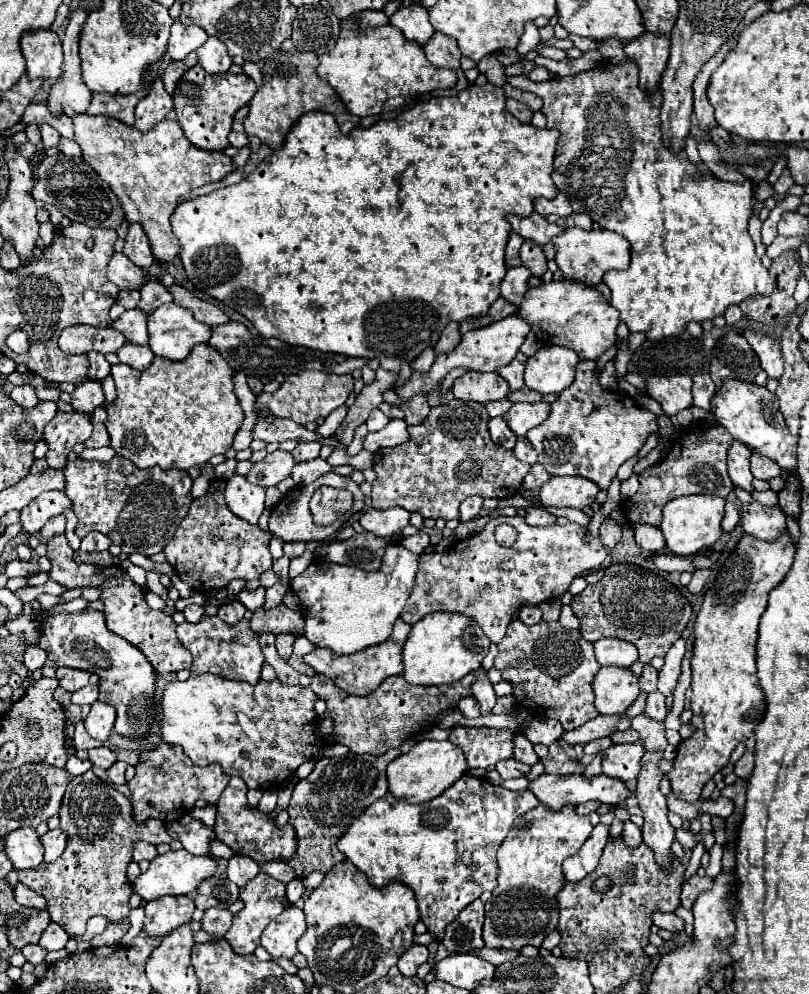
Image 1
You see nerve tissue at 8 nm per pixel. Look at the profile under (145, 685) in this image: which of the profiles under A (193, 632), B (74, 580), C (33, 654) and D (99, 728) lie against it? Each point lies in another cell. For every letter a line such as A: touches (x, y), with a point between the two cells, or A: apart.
A: apart
B: touches (129, 642)
C: touches (44, 651)
D: touches (114, 709)

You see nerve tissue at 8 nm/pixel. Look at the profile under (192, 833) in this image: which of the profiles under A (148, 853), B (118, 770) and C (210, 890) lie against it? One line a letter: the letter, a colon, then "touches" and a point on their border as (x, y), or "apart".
A: apart
B: apart
C: apart

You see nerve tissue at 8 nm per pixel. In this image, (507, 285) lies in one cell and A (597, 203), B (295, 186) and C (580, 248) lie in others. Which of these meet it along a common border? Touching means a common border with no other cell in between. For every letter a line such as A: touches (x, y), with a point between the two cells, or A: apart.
A: apart
B: touches (500, 282)
C: apart

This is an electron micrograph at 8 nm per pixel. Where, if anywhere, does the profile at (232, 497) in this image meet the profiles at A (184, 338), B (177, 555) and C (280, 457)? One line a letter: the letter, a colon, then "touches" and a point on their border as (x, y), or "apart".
A: apart
B: touches (232, 511)
C: touches (255, 483)

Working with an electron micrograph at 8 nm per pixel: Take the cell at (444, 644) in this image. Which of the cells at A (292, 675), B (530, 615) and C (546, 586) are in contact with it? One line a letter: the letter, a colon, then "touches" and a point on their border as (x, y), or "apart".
A: touches (435, 685)
B: apart
C: touches (458, 613)

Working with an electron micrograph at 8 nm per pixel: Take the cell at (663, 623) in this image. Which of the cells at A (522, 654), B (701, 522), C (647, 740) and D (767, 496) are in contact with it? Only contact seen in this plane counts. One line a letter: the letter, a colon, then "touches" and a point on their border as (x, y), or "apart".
A: touches (585, 637)
B: apart
C: apart
D: apart

